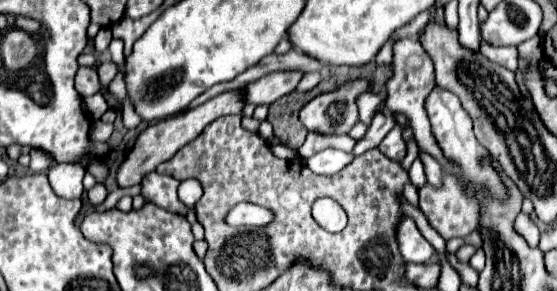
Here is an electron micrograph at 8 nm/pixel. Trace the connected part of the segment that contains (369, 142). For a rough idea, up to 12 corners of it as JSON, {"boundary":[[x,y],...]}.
{"boundary":[[376,114],[368,132],[356,142],[360,156],[378,144],[394,126],[392,116]]}

